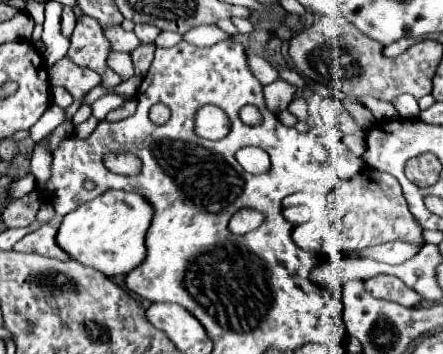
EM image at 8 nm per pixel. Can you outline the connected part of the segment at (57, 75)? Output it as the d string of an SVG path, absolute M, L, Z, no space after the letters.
M65 56L49 70L49 82L53 86L63 86L65 90L69 90L69 94L73 96L73 104L65 112L67 112L67 116L73 116L77 112L77 108L81 106L83 98L87 96L87 92L93 86L101 84L101 78L93 70L81 68Z

